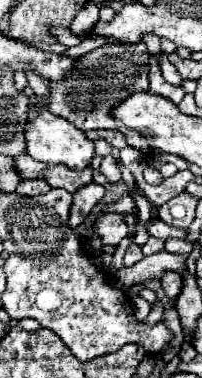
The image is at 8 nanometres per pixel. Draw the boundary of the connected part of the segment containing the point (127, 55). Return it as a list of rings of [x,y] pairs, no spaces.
[[[145,42],[141,44],[105,44],[97,50],[83,54],[75,66],[59,82],[49,82],[49,98],[35,98],[37,108],[47,108],[51,114],[61,116],[75,124],[79,130],[97,130],[109,128],[125,134],[127,144],[141,150],[145,156],[153,154],[153,148],[147,144],[145,136],[127,128],[115,126],[113,106],[135,92],[149,90],[149,52]]]

